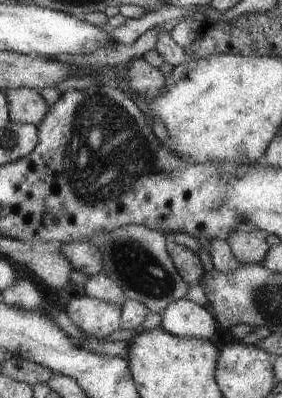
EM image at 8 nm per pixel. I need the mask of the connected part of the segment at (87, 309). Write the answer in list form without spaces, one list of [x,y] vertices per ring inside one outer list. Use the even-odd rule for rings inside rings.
[[[86,294],[74,297],[66,305],[66,313],[79,331],[99,340],[109,337],[122,324],[118,303],[106,303],[102,299],[88,297]]]

